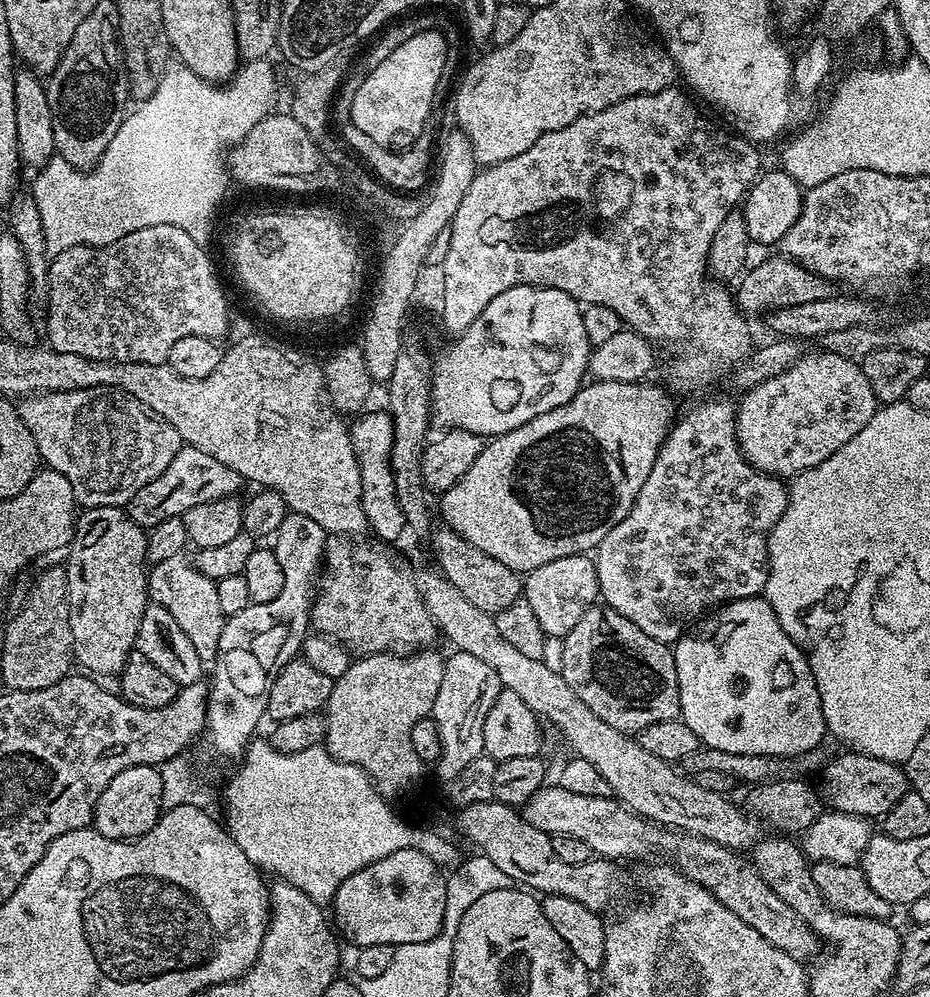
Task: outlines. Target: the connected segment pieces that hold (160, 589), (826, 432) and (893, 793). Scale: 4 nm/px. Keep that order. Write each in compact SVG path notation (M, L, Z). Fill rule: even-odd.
M181 554L174 558L166 558L166 562L158 562L148 568L148 594L151 603L160 604L166 610L170 610L174 622L182 626L182 631L186 633L186 638L190 638L194 650L198 650L198 658L202 662L215 661L218 654L218 638L222 638L225 617L222 614L222 606L218 603L218 586L216 581L206 578L200 569L196 567L191 559L187 560L187 555Z
M823 350L811 352L801 356L782 374L747 389L738 400L736 437L740 449L749 462L767 476L791 478L818 466L818 462L826 462L834 450L842 450L876 413L876 395L870 390L870 382L866 382L864 369L857 361Z
M851 750L841 753L837 760L832 760L825 766L820 784L818 783L823 803L831 811L865 818L882 818L892 809L894 802L898 802L898 798L910 791L907 771L901 765Z

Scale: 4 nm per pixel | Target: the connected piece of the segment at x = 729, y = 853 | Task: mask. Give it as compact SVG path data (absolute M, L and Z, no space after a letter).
M558 782L539 788L534 798L523 804L522 815L530 826L542 830L547 836L582 838L593 854L606 860L621 862L631 856L665 856L668 859L665 861L679 868L683 876L710 890L712 897L722 902L726 910L734 910L746 926L758 930L770 946L778 946L778 950L801 962L816 952L816 933L798 918L798 914L794 914L794 910L790 910L790 906L786 906L786 902L782 902L782 898L778 898L778 894L774 894L774 890L770 890L770 886L766 886L751 859L744 857L743 860L739 851L724 848L701 836L665 828L663 824L653 824L612 796L574 794Z

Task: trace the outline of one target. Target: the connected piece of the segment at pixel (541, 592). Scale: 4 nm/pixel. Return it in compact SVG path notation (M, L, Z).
M588 554L554 558L554 562L538 566L538 570L527 573L522 580L522 598L534 609L545 637L563 638L570 634L570 630L578 626L578 618L597 603L599 595L596 561Z

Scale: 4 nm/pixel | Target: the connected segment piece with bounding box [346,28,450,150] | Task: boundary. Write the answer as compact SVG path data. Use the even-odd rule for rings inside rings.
M434 28L416 33L395 48L377 67L369 70L358 86L352 104L346 108L346 112L352 115L349 116L350 123L383 148L399 150L412 145L423 128L430 124L428 115L434 112L434 92L450 64L447 50L446 38Z

